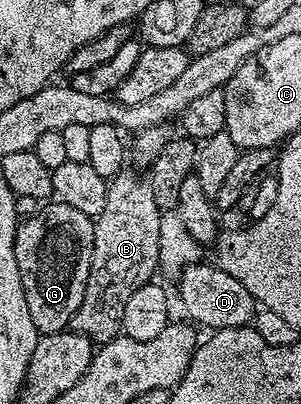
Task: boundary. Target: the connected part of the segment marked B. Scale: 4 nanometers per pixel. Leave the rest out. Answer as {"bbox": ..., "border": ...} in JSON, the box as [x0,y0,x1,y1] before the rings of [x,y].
{"bbox":[70,169,163,345],"border":[[[125,169],[121,173],[114,176],[112,180],[108,182],[105,207],[101,213],[94,218],[94,243],[93,243],[93,257],[90,261],[89,281],[85,285],[85,297],[81,301],[81,305],[77,309],[77,313],[71,319],[70,330],[76,331],[78,335],[84,335],[89,337],[93,343],[102,345],[113,340],[122,332],[123,314],[128,300],[132,297],[133,293],[137,291],[141,286],[150,284],[154,280],[154,273],[157,267],[161,265],[160,257],[160,229],[161,219],[163,218],[163,212],[154,200],[153,191],[150,182],[143,178],[141,179],[137,174],[131,172],[131,169]]]}

